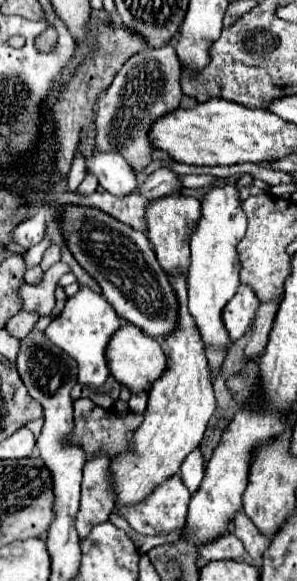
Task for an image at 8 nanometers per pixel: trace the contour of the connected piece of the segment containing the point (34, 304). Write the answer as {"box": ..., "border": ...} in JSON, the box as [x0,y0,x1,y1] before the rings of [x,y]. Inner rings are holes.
{"box":[20,261,70,315],"border":[[[60,261],[60,263],[54,263],[44,273],[44,281],[40,285],[22,285],[20,287],[22,301],[24,301],[22,309],[26,309],[26,311],[38,311],[40,315],[52,315],[52,309],[56,305],[54,289],[56,289],[58,279],[64,273],[70,273],[70,269],[68,269],[68,265],[64,261]]]}

